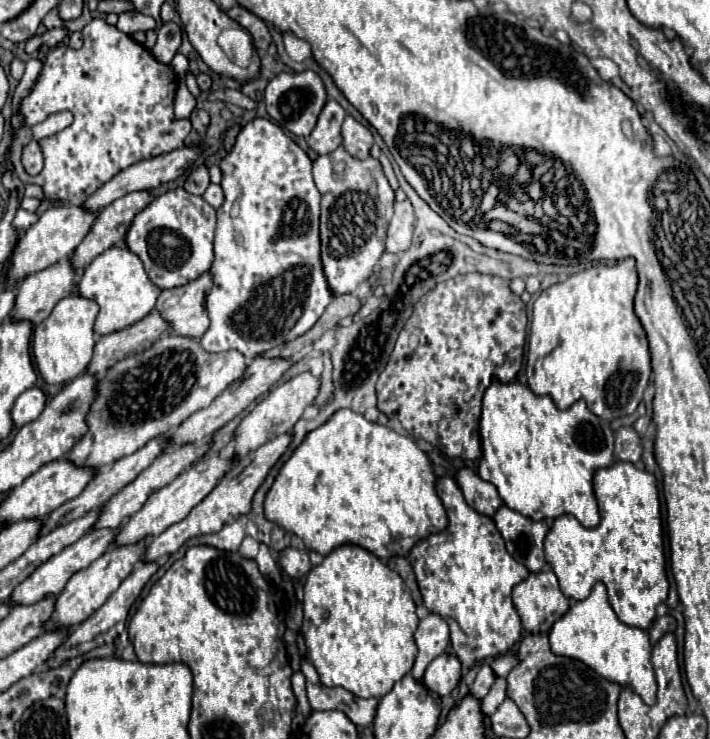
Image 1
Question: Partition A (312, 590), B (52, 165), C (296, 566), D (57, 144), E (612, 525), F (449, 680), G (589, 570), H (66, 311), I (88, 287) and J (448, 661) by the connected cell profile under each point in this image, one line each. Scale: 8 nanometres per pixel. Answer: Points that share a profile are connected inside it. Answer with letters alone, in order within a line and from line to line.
A
B D
C
E G
F J
H
I

